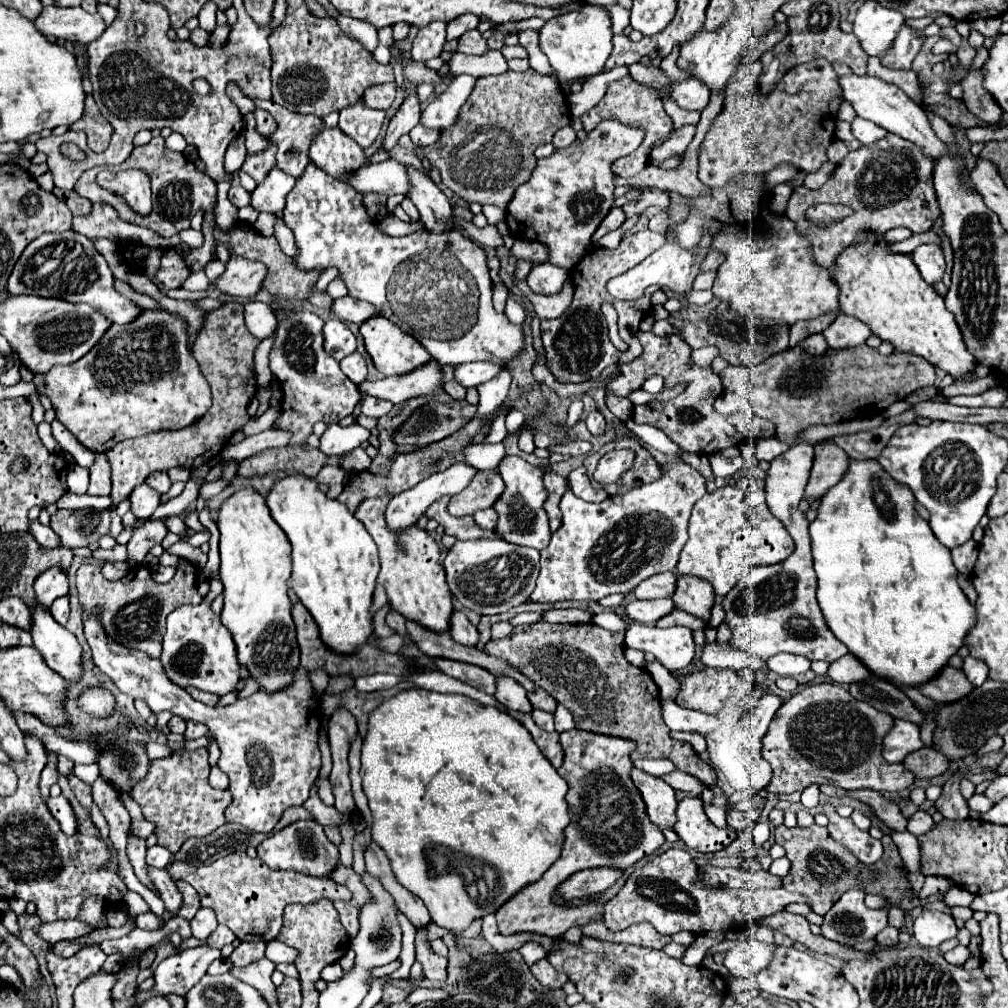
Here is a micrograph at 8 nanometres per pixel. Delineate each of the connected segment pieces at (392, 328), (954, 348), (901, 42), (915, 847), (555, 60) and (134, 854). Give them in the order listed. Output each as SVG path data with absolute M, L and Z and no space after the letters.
M381 315L373 317L371 321L365 321L359 327L359 331L365 339L365 347L375 363L375 369L383 375L405 375L431 361L431 355L427 353L427 349L423 349L423 345L419 345L419 341L415 341L415 337L411 337L409 333L403 333L397 325L391 325L391 321L387 321Z
M867 235L865 241L857 243L855 247L847 249L845 253L841 253L839 261L831 267L831 273L835 275L837 285L841 289L841 293L839 293L841 313L851 315L851 317L863 321L865 325L869 325L873 335L877 335L881 341L891 343L895 351L919 355L919 357L927 359L933 367L943 369L953 379L973 379L977 359L969 353L969 349L963 341L963 335L957 327L955 315L945 307L943 295L939 295L929 283L923 281L923 277L919 275L919 271L909 255L891 253L891 251L887 251L887 247L889 247L889 243L881 235Z
M903 25L903 29L899 31L899 37L895 39L895 45L881 59L881 65L889 69L903 69L903 71L911 69L911 63L919 53L923 41L925 41L923 37L915 35L915 29Z
M893 831L891 839L899 847L899 853L901 853L909 873L919 873L919 843L917 843L917 837L911 835L909 831L903 831L903 833Z
M585 5L575 13L555 17L539 31L541 49L549 57L549 63L557 69L561 83L579 77L593 77L605 71L605 61L611 53L611 19L599 5Z
M129 837L129 839L127 839L127 857L129 857L129 863L133 865L133 871L135 871L137 879L139 879L147 889L151 889L155 895L159 895L157 887L151 883L151 879L149 879L149 875L147 875L147 863L145 863L145 839Z

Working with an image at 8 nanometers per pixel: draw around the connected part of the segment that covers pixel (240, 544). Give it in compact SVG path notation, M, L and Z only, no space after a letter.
M241 489L233 497L229 497L217 519L219 531L221 531L221 571L219 577L223 581L223 611L221 611L221 623L231 631L235 647L237 647L237 661L239 665L249 669L249 675L257 681L259 691L275 693L281 689L287 689L293 683L293 673L299 671L299 645L295 639L295 625L291 619L291 601L287 595L287 581L291 577L291 543L283 529L275 525L267 503L261 495L257 495L253 489Z

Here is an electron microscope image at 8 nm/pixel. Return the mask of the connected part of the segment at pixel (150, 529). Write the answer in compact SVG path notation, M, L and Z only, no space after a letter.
M147 519L143 527L135 529L131 541L127 543L127 563L129 565L143 565L145 555L149 553L149 549L155 543L161 543L165 535L167 535L167 529L165 529L163 519L159 519L159 521L149 521Z

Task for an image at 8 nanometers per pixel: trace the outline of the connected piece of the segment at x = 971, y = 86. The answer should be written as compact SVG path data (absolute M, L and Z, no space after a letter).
M971 71L963 79L961 87L963 87L963 103L967 105L967 109L975 117L979 117L987 125L999 125L1001 123L1003 111L999 109L995 99L983 89L983 75L981 75L981 71Z

